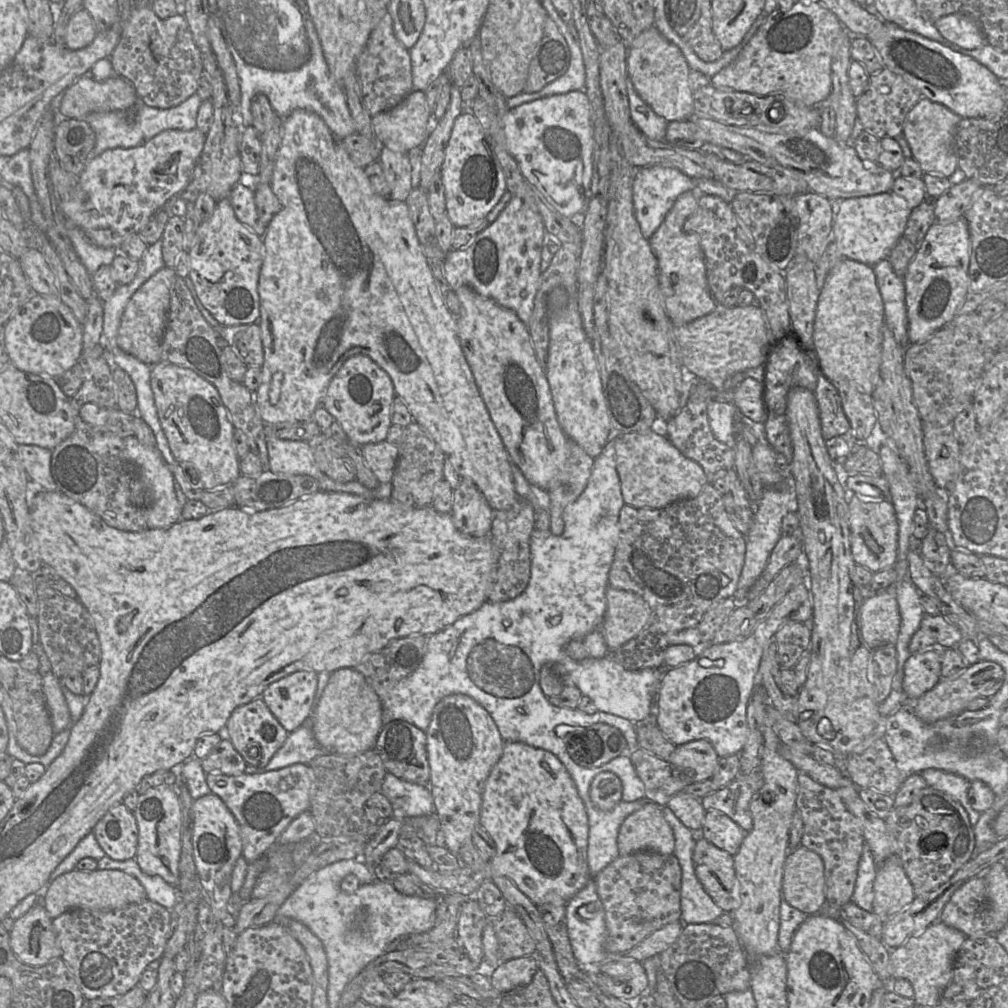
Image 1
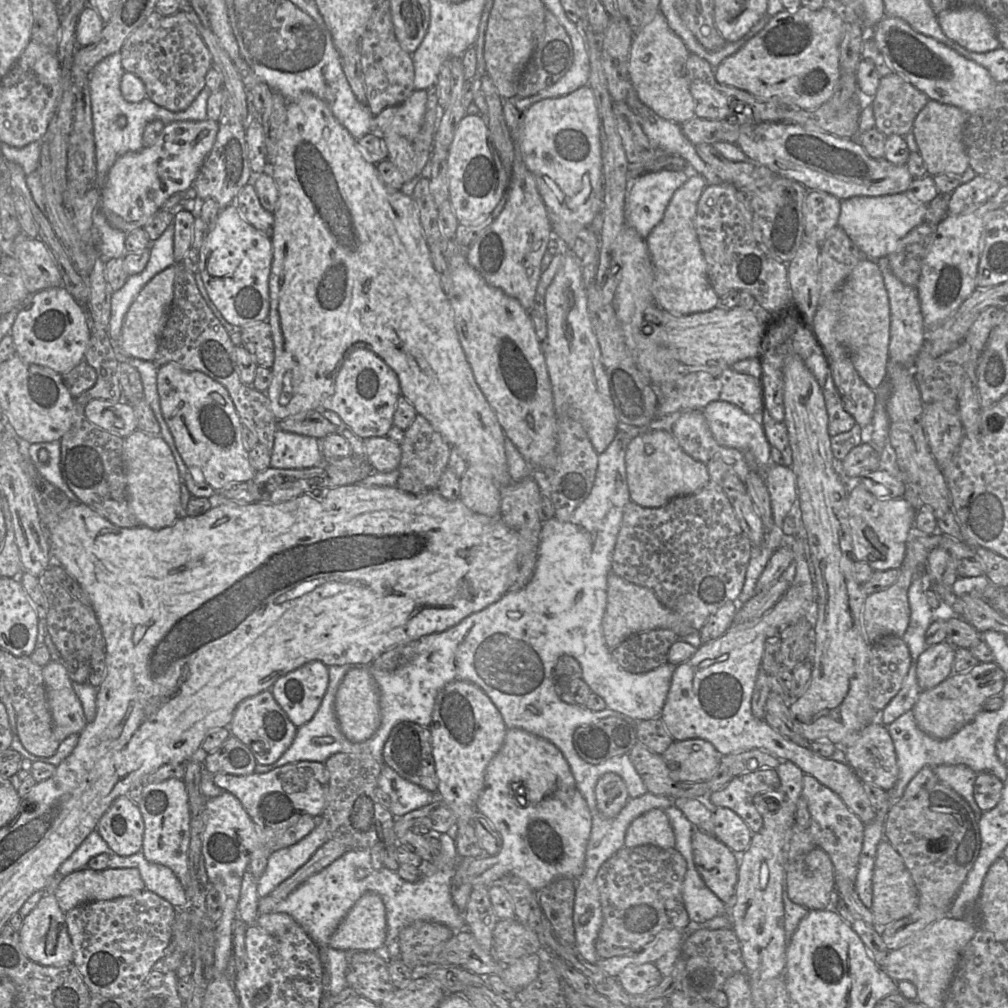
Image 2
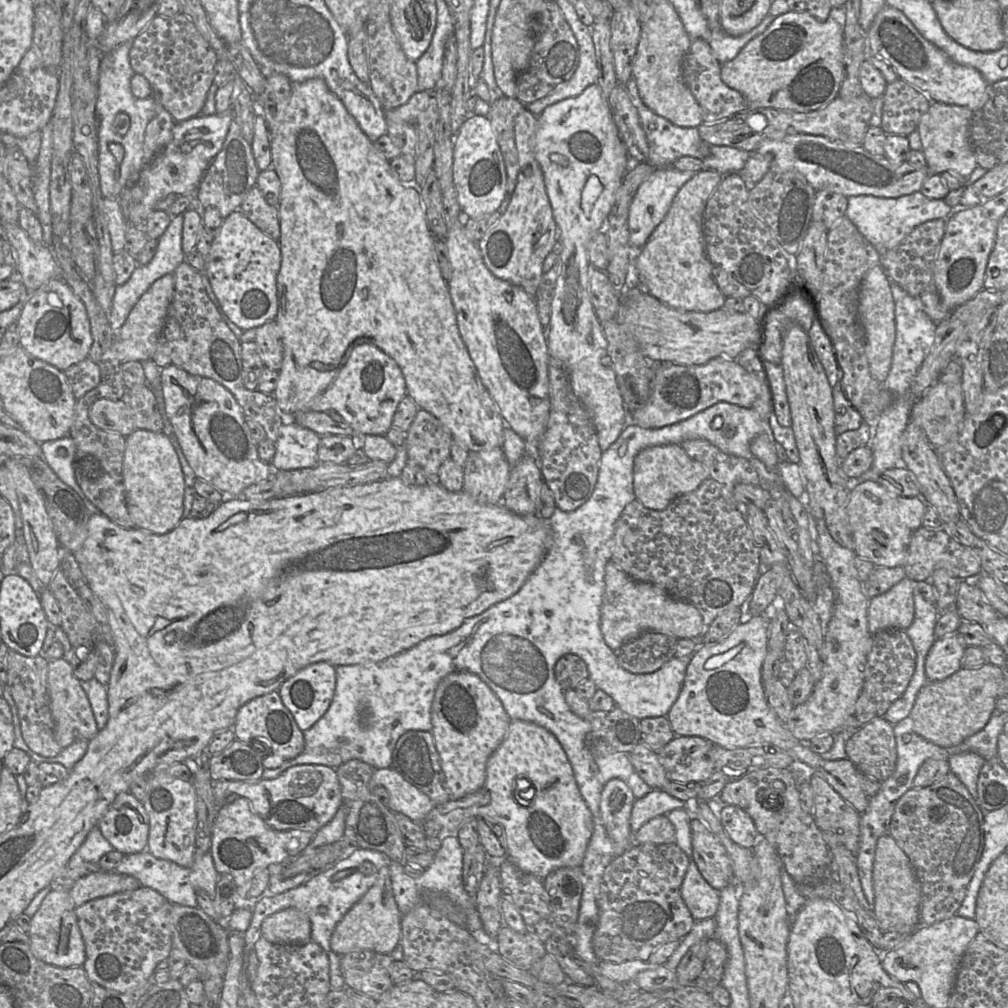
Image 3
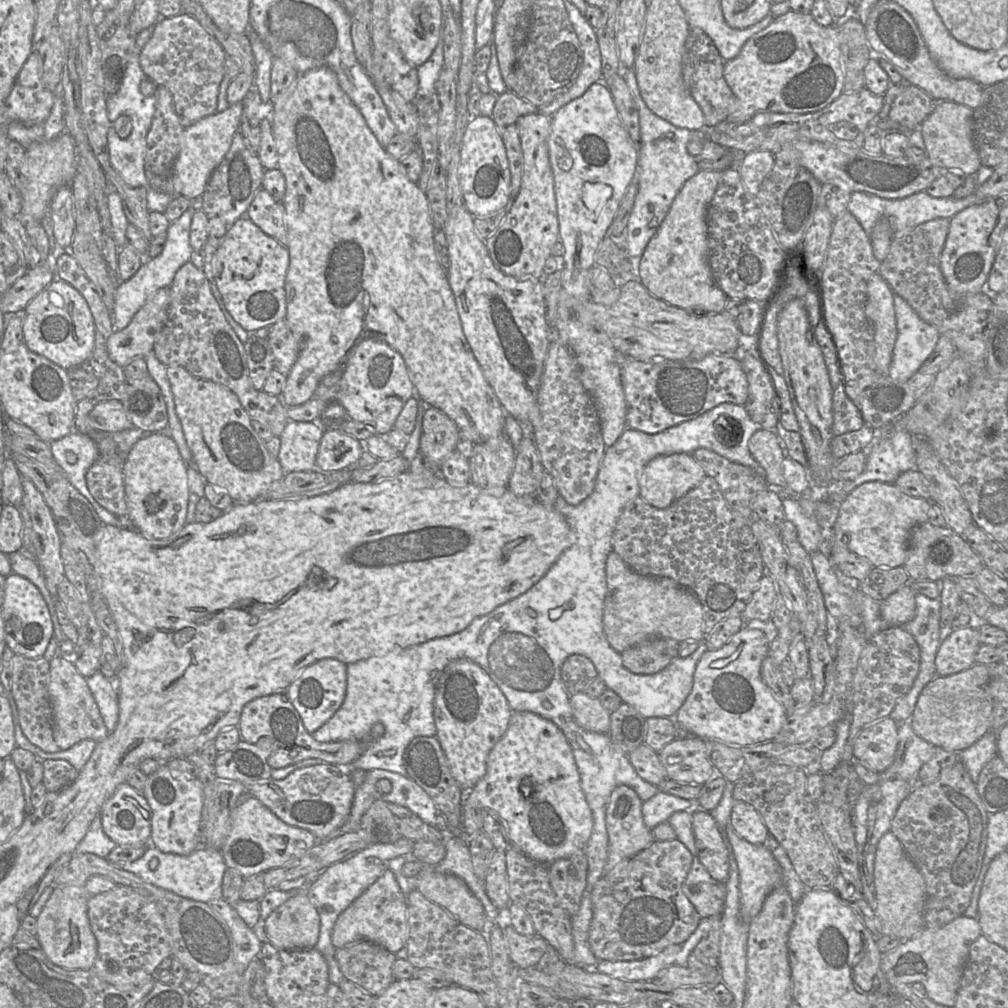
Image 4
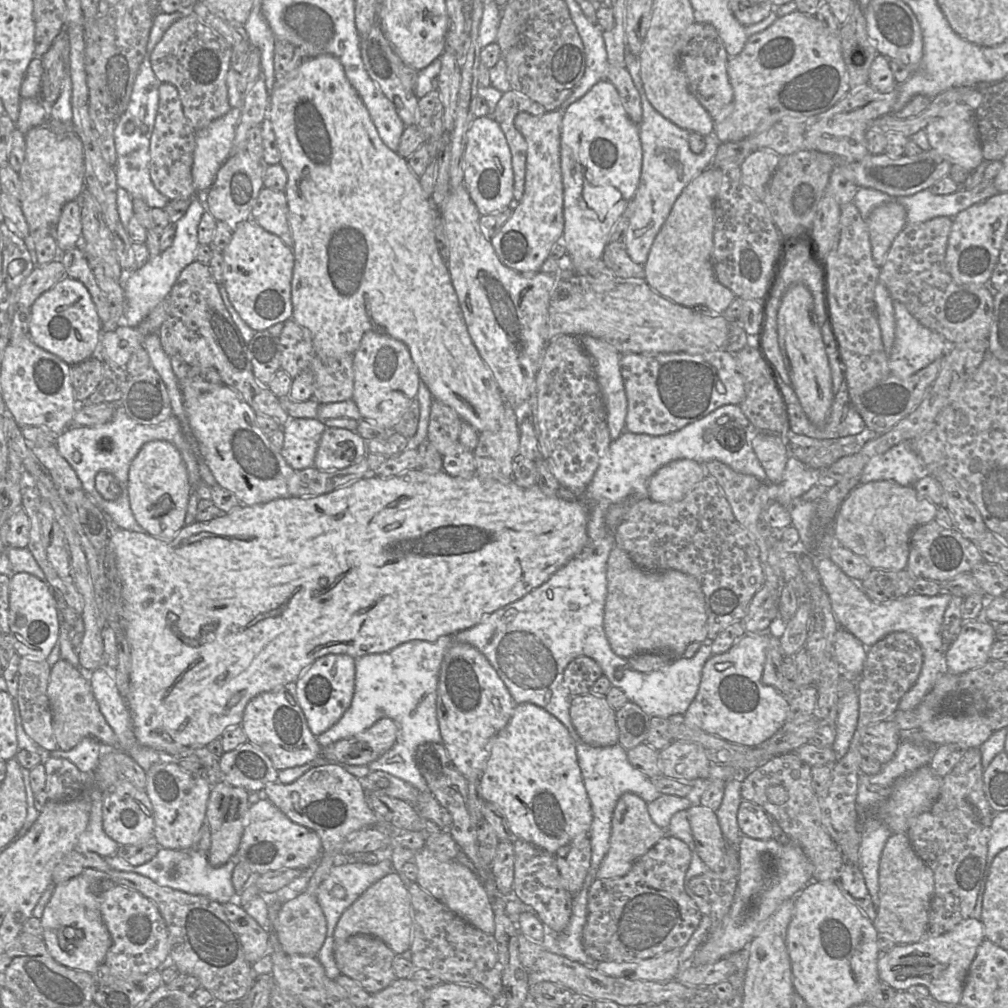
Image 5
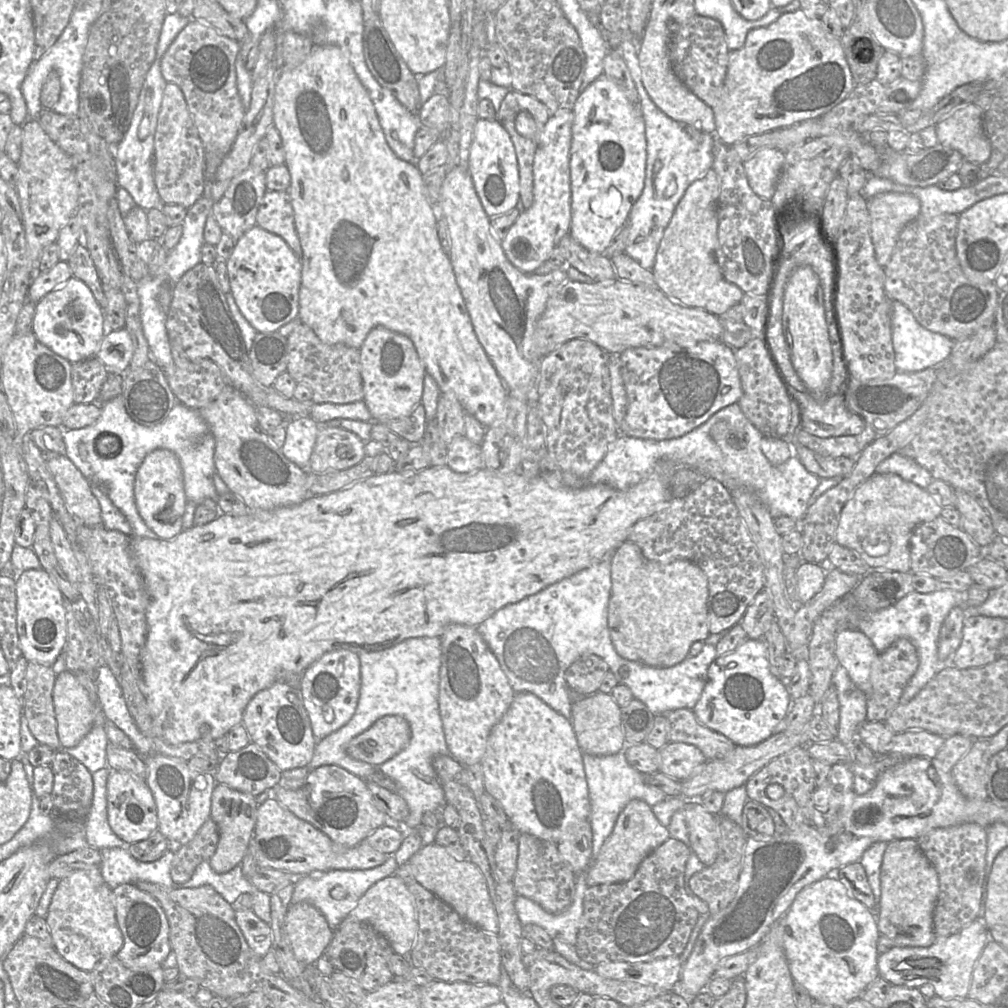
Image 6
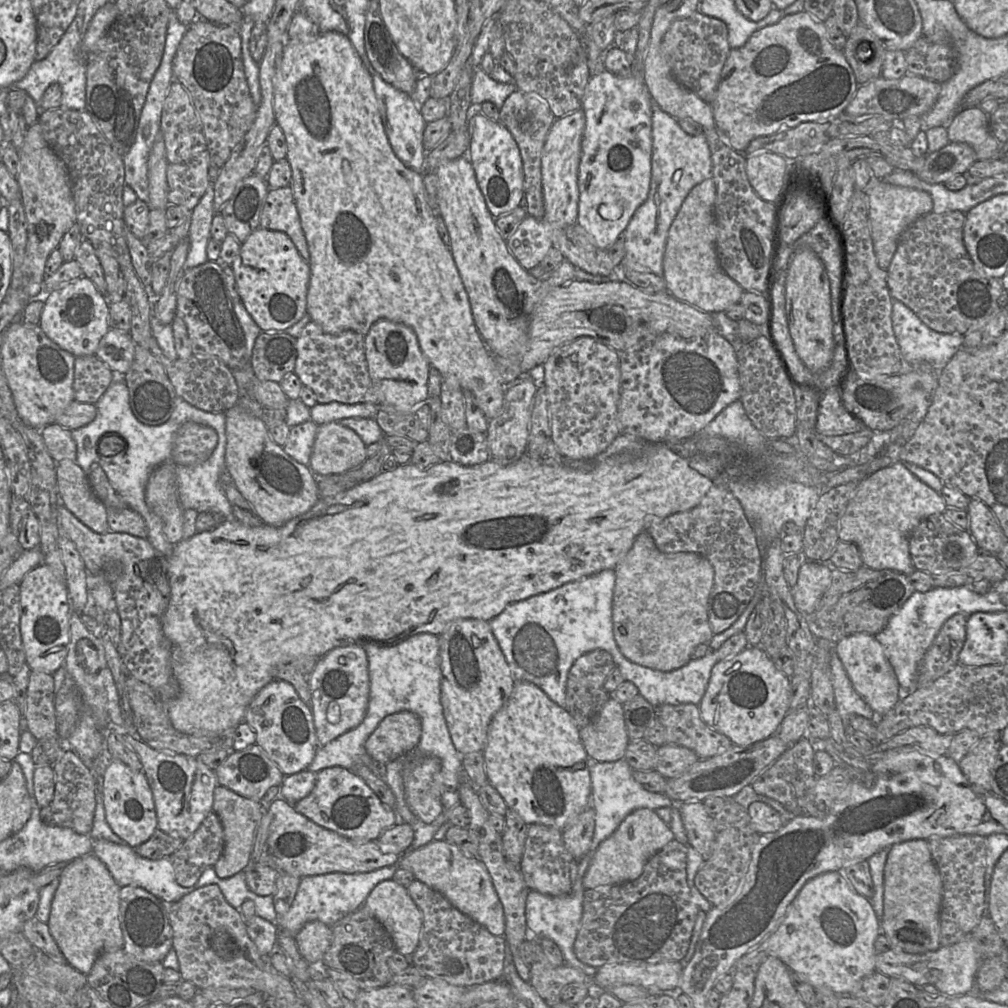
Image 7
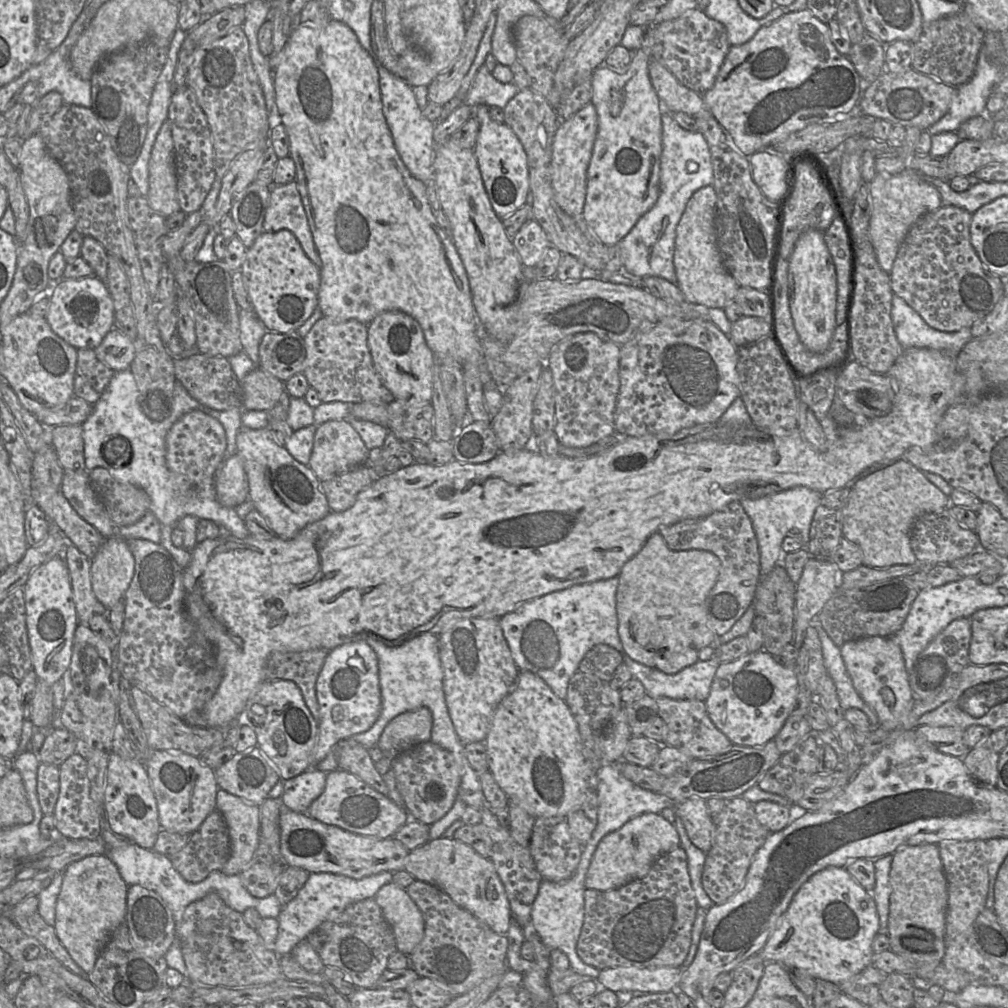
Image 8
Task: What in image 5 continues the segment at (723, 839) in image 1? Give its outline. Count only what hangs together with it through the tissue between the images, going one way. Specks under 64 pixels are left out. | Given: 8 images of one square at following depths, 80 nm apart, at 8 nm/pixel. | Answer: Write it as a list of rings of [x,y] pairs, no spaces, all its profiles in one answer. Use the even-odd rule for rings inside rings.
[[[742,799],[737,812],[737,822],[744,836],[758,840],[772,838],[772,819],[761,806],[751,801]]]

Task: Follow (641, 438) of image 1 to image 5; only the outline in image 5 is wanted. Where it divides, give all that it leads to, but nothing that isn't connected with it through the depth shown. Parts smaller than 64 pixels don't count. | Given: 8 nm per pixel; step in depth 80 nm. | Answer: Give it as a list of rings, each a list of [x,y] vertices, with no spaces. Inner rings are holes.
[[[678,459],[658,469],[649,479],[648,497],[654,502],[673,503],[681,500],[705,477],[703,465],[690,459]]]

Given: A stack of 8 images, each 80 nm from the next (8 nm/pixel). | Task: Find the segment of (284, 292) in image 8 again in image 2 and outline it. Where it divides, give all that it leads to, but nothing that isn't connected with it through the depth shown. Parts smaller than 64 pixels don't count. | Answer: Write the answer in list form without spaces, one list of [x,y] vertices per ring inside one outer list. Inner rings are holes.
[[[234,204],[220,210],[214,226],[198,250],[198,256],[198,273],[207,294],[227,322],[243,327],[267,321],[270,309],[272,241],[246,222]]]

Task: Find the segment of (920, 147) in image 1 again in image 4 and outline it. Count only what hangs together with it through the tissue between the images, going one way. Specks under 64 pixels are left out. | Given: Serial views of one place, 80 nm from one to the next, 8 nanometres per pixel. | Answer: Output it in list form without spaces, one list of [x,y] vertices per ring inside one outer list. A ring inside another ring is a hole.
[[[954,101],[935,103],[930,114],[920,124],[927,157],[937,166],[975,174],[982,165],[972,136],[973,109]]]

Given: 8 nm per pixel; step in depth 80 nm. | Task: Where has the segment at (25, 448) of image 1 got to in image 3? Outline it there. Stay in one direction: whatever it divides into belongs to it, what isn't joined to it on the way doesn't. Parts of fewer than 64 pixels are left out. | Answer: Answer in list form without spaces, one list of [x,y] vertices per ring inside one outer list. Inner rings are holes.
[[[70,436],[40,443],[43,458],[54,473],[79,495],[85,495],[76,481],[73,459],[76,446]]]

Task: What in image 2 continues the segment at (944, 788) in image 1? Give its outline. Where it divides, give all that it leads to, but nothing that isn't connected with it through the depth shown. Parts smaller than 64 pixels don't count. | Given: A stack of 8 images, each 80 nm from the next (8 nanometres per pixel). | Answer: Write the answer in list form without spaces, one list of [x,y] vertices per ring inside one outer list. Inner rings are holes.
[[[962,764],[939,765],[933,767],[933,770],[939,782],[951,787],[968,802],[975,813],[977,821],[983,813],[973,795],[974,781],[977,773],[968,766]]]

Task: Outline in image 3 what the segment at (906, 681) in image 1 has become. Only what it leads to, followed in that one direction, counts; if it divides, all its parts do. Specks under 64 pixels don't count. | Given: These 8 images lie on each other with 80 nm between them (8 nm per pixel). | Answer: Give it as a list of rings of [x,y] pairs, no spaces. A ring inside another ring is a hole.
[[[956,632],[936,639],[925,659],[928,682],[942,681],[961,669],[961,659],[966,647],[962,637]]]

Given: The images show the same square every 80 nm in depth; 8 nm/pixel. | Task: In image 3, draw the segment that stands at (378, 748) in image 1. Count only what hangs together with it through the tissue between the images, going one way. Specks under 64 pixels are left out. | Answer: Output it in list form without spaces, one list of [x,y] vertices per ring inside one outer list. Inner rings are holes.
[[[410,730],[404,733],[393,750],[391,768],[402,775],[406,781],[424,792],[435,805],[452,800],[446,787],[445,776],[432,732]]]

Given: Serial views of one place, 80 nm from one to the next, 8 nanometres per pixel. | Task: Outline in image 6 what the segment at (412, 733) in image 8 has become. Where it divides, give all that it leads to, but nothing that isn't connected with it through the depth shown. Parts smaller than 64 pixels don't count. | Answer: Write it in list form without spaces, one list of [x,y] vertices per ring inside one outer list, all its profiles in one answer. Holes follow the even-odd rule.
[[[386,715],[354,737],[346,752],[356,760],[379,767],[405,749],[410,739],[408,721],[398,715]]]

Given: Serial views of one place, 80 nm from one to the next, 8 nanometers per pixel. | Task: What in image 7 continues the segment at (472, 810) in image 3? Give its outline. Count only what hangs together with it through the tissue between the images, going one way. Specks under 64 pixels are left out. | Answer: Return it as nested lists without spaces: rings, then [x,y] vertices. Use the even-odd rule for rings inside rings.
[[[525,681],[516,682],[510,698],[494,716],[488,730],[488,738],[483,751],[487,780],[503,797],[507,807],[515,811],[526,824],[537,823],[563,830],[571,820],[591,805],[592,786],[589,764],[587,763],[588,755],[581,741],[579,730],[580,728],[577,727],[572,716],[565,708],[553,702],[538,686]]]

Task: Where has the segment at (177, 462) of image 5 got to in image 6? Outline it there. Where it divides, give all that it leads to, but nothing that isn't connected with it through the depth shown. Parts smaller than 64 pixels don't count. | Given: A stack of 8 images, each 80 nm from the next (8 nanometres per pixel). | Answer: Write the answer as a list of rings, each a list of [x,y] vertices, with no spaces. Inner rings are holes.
[[[156,449],[145,457],[136,472],[134,497],[141,518],[157,537],[171,540],[182,532],[188,500],[181,465],[175,453],[167,449]]]

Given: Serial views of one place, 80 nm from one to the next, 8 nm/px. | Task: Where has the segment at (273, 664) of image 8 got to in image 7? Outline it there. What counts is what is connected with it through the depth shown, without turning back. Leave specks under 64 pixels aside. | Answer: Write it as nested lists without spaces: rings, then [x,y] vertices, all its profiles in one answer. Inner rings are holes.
[[[302,656],[278,665],[273,672],[273,680],[289,682],[309,708],[311,707],[309,680],[318,658],[320,657]]]

